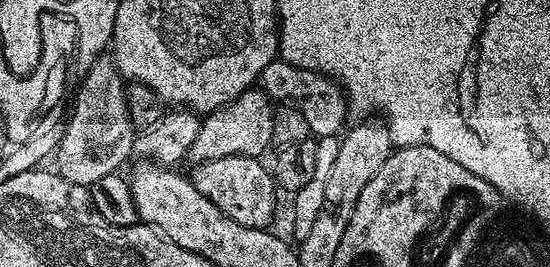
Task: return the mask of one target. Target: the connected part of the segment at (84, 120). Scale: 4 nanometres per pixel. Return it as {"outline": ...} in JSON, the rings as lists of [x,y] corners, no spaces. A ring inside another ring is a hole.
{"outline":[[[111,58],[94,61],[79,79],[80,89],[68,116],[68,125],[62,128],[54,153],[54,170],[66,178],[66,182],[90,189],[106,175],[121,171],[128,155],[133,155],[138,132],[128,114],[126,81]]]}

